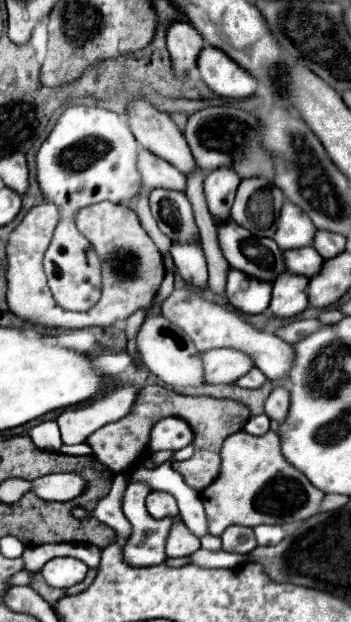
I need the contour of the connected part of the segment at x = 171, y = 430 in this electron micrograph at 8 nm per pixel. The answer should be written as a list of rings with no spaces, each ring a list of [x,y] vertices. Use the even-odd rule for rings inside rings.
[[[166,417],[160,419],[150,433],[150,443],[148,443],[148,453],[142,457],[142,461],[136,467],[144,469],[154,469],[156,463],[152,461],[152,453],[162,450],[178,451],[193,441],[192,429],[184,419],[178,417]]]

